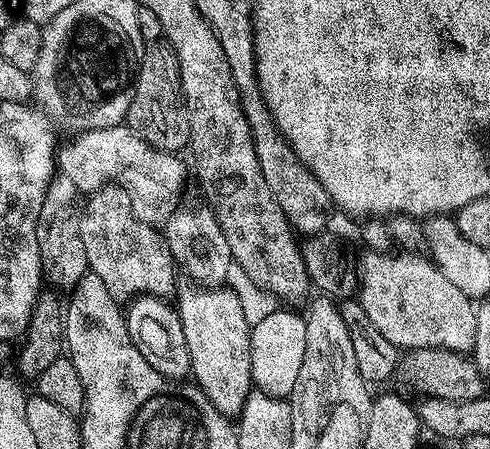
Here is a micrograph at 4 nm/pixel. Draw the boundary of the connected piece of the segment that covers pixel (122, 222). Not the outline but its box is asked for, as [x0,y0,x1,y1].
[78,183,176,303]

